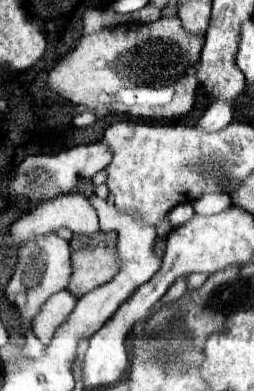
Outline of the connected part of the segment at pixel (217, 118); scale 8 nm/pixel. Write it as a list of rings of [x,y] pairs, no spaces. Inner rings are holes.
[[[216,100],[212,106],[206,110],[206,114],[198,120],[198,124],[206,130],[220,130],[226,128],[234,118],[234,106],[226,100]]]

